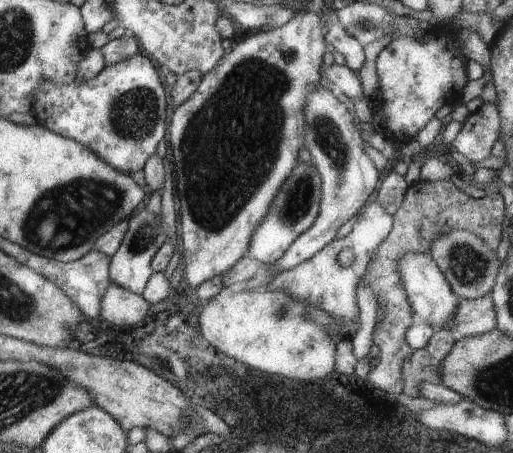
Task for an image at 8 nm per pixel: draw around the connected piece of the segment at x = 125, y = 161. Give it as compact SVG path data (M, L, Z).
M142 52L105 66L92 81L56 85L41 83L33 99L37 124L78 141L106 164L127 175L144 170L166 134L166 88L152 62Z

